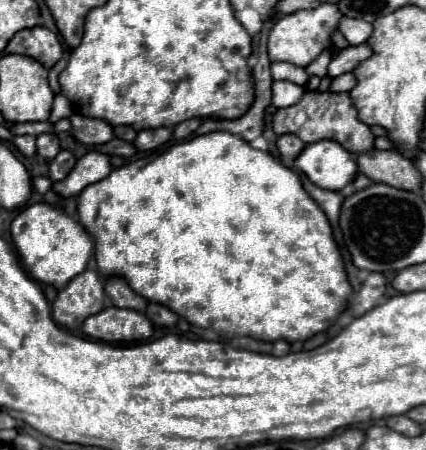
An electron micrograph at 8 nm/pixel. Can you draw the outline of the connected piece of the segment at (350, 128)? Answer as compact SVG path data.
M307 91L299 103L285 109L277 109L277 113L273 115L273 131L277 135L295 133L303 143L331 139L331 141L337 141L341 147L345 147L353 155L373 149L373 141L375 141L369 127L357 119L357 111L349 99L349 93L333 95L331 91L325 91L325 93Z

